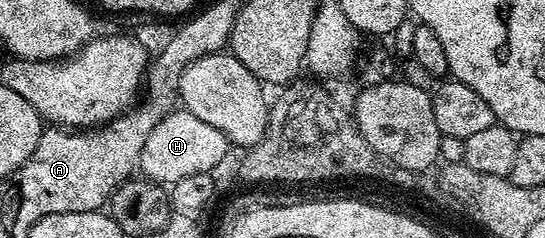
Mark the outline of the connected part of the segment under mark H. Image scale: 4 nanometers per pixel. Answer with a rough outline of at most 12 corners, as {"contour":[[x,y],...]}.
{"contour":[[184,107],[143,143],[140,172],[171,187],[212,174],[228,155],[223,131]]}

